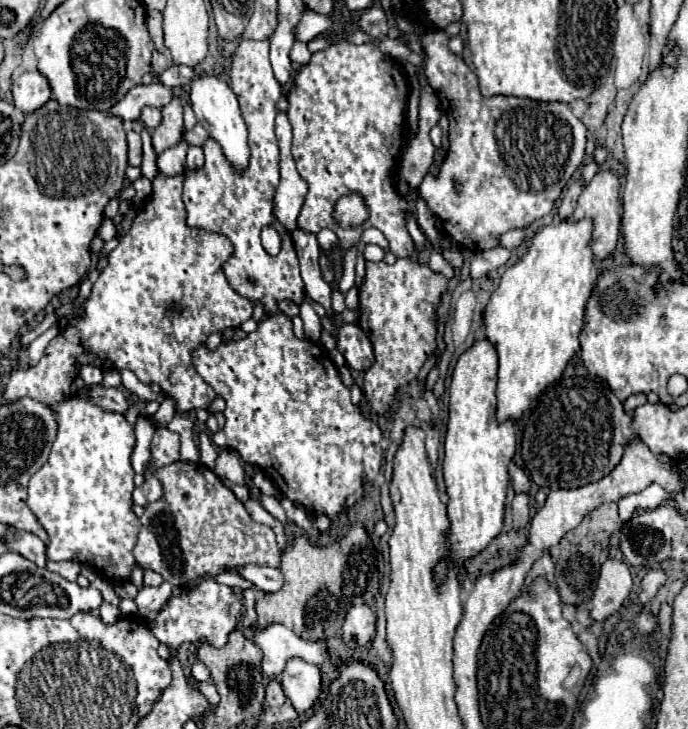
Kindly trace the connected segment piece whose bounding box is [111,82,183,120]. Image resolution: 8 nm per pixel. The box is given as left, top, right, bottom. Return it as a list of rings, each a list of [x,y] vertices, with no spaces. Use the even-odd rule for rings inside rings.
[[[153,82],[149,86],[141,84],[141,86],[131,88],[127,92],[127,96],[119,104],[115,104],[115,108],[111,108],[111,114],[119,116],[123,120],[137,120],[145,106],[163,108],[173,98],[181,98],[181,94],[183,94],[181,86],[169,88],[169,86],[163,86],[161,82]]]

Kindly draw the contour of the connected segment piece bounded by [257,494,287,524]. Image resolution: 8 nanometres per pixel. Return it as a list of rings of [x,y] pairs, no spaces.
[[[259,494],[257,496],[257,502],[261,502],[261,506],[273,516],[273,518],[277,518],[279,522],[287,522],[287,516],[285,516],[285,510],[281,508],[281,504],[279,504],[279,498],[281,498],[281,494],[279,496],[265,496],[265,494]]]

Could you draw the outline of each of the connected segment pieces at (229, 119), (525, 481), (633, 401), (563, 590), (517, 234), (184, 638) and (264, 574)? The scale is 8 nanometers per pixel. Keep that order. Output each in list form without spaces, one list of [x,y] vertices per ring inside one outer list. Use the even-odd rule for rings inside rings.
[[[201,76],[191,84],[191,104],[199,124],[209,132],[209,136],[221,146],[225,158],[237,172],[247,170],[249,166],[249,144],[247,144],[247,124],[241,116],[239,102],[229,84],[219,76]]]
[[[509,464],[509,474],[511,474],[511,478],[513,478],[513,488],[515,488],[515,492],[529,492],[531,480],[529,480],[529,476],[527,476],[517,464]]]
[[[633,394],[633,396],[629,396],[629,398],[623,402],[623,410],[625,410],[627,414],[631,414],[635,408],[643,406],[645,402],[647,402],[647,396],[645,396],[645,394]]]
[[[609,502],[609,504],[601,504],[599,508],[595,508],[593,512],[589,512],[583,522],[569,530],[561,542],[557,546],[553,546],[551,558],[555,562],[555,584],[557,590],[561,594],[561,600],[569,606],[589,606],[593,590],[597,586],[599,580],[599,568],[601,568],[601,558],[603,558],[603,550],[611,538],[611,534],[615,530],[619,530],[623,526],[619,512],[617,512],[617,504]]]
[[[513,228],[501,236],[501,244],[507,248],[517,248],[525,240],[525,230],[523,228]]]
[[[203,580],[193,588],[181,590],[177,596],[173,596],[165,604],[165,608],[157,614],[157,618],[149,622],[149,628],[155,634],[155,638],[159,642],[165,642],[169,648],[177,648],[183,642],[199,642],[199,640],[215,648],[223,648],[227,644],[229,634],[239,626],[245,614],[243,596],[237,594],[231,586],[219,584],[215,580]]]
[[[245,566],[241,570],[230,570],[230,573],[251,580],[263,592],[277,592],[283,586],[283,574],[277,568],[269,566]]]

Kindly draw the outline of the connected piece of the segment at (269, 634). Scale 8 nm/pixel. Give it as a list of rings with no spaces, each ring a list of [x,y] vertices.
[[[273,624],[253,636],[253,642],[263,650],[261,672],[267,680],[279,676],[289,658],[303,658],[309,664],[321,666],[325,662],[327,650],[319,642],[299,640],[295,632],[281,624]]]

